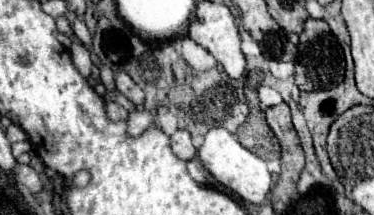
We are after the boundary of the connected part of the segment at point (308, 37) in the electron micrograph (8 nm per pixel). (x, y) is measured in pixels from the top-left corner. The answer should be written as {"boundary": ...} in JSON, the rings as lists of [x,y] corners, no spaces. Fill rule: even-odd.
{"boundary":[[[307,18],[305,28],[299,34],[297,60],[295,60],[295,84],[299,86],[299,90],[327,90],[337,86],[343,80],[343,74],[345,74],[345,58],[337,38],[329,30],[329,24],[323,20]]]}

